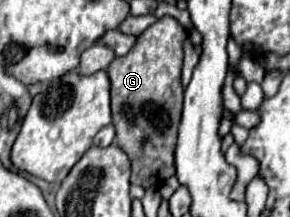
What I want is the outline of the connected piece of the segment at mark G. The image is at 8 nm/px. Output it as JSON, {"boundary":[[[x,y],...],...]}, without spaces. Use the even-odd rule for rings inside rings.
{"boundary":[[[158,18],[150,28],[146,28],[146,32],[142,32],[142,36],[136,38],[134,48],[130,48],[126,56],[114,58],[108,68],[116,146],[120,146],[132,162],[130,182],[144,188],[158,188],[174,174],[174,144],[178,138],[184,98],[180,70],[186,38],[188,32],[176,18]],[[144,138],[148,138],[146,148],[140,144]]]}

